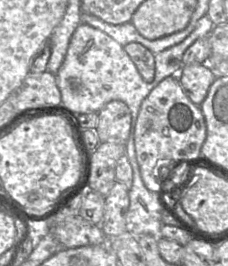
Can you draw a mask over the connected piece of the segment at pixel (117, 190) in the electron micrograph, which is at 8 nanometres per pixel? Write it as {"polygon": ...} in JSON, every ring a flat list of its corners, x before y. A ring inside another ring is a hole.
{"polygon":[[115,181,105,197,105,211,100,224,107,239,127,231,126,217,129,205,129,189,125,184]]}

